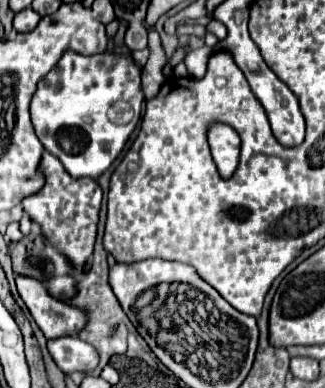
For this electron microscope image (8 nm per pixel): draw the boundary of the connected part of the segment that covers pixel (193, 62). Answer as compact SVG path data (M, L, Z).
M205 45L187 53L187 57L185 57L185 67L187 67L187 71L189 71L191 77L203 77L203 75L205 75L209 55L211 55L211 49L205 47Z

